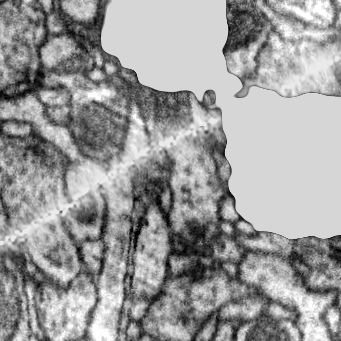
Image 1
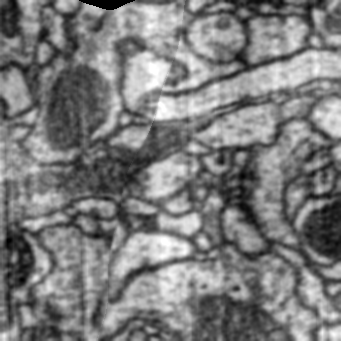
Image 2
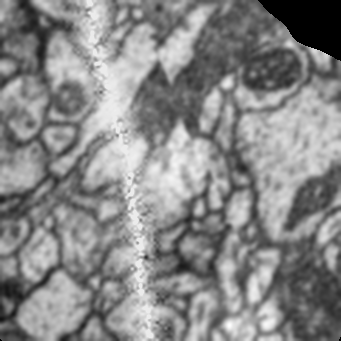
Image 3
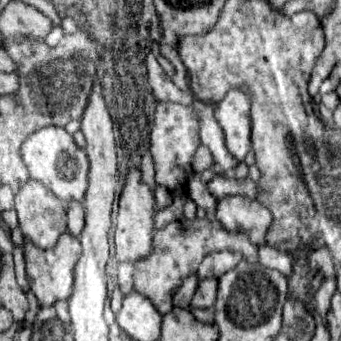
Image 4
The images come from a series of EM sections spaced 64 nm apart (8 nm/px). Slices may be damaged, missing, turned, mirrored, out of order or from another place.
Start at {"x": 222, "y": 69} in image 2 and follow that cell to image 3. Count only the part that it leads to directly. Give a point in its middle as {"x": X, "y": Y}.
{"x": 57, "y": 139}

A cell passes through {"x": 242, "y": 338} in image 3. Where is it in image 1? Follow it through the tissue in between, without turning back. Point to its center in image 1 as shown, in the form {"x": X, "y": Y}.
{"x": 331, "y": 315}

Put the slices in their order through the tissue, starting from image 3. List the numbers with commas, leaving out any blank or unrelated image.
3, 1, 4, 2

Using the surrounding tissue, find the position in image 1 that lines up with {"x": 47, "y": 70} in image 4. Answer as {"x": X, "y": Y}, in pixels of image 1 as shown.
{"x": 89, "y": 105}

